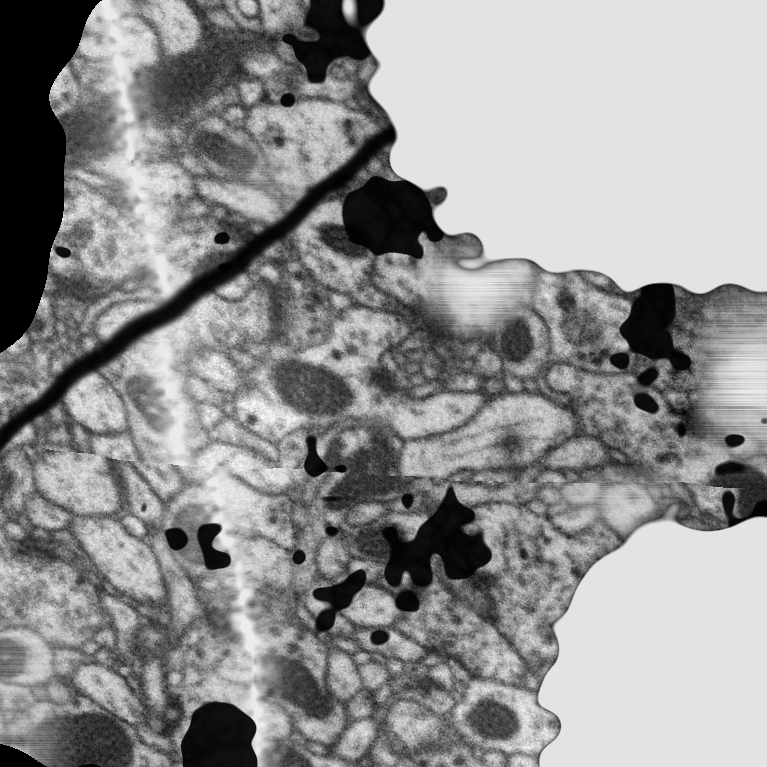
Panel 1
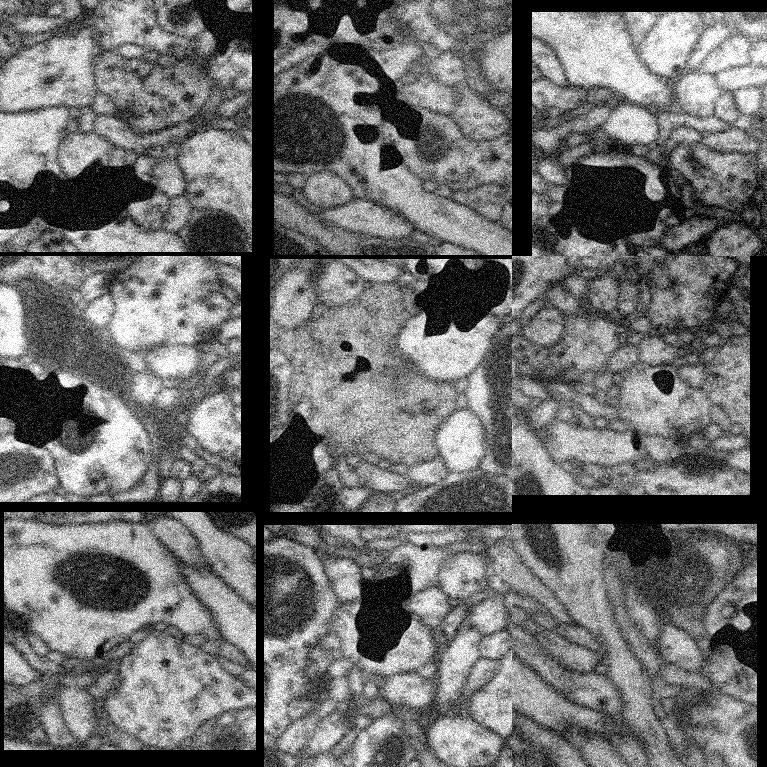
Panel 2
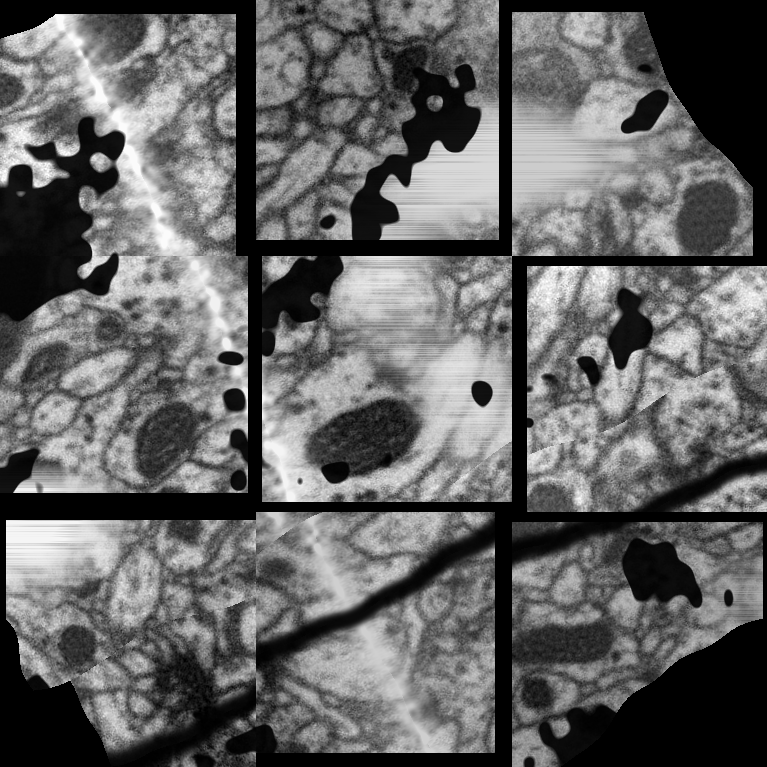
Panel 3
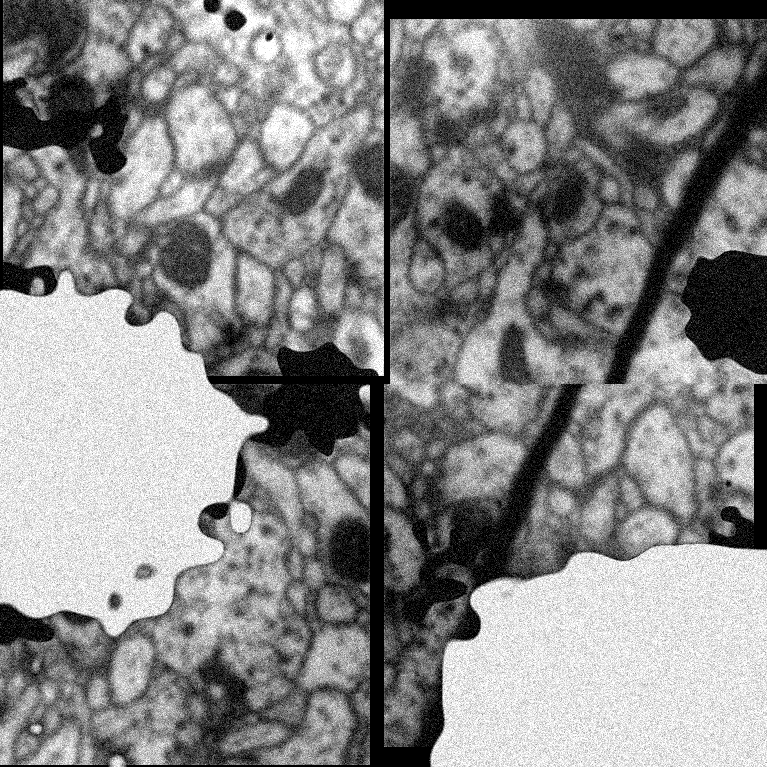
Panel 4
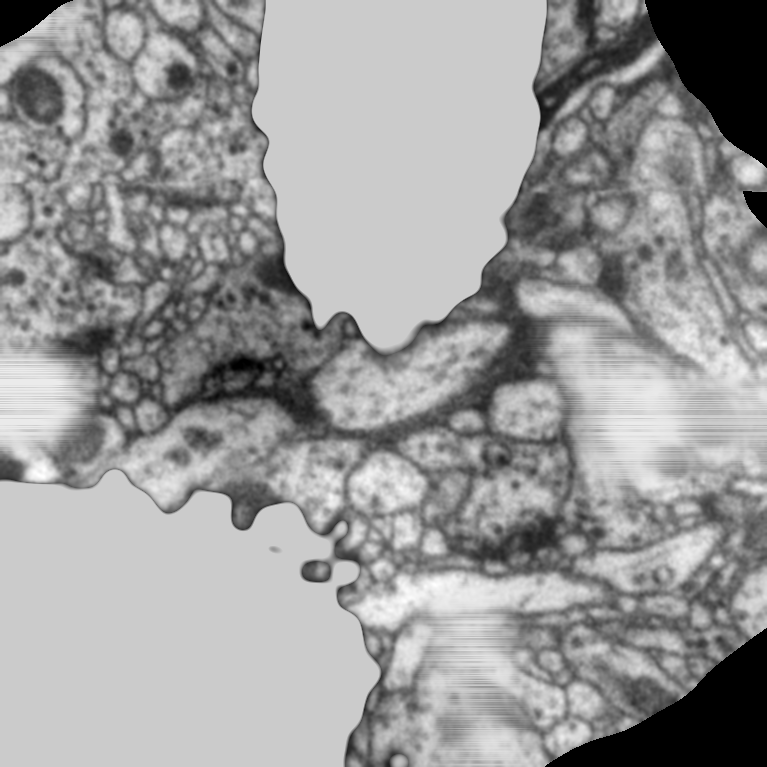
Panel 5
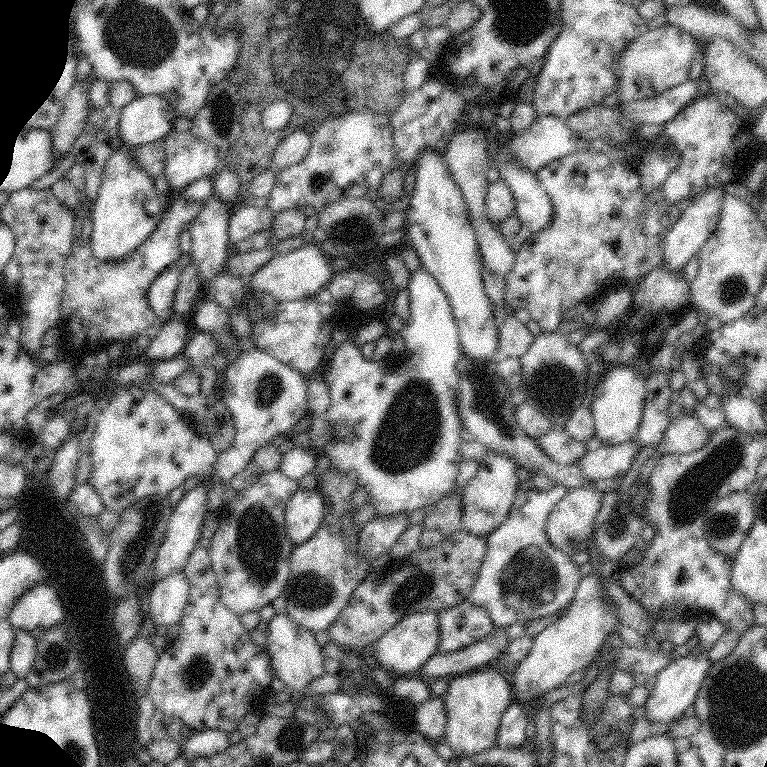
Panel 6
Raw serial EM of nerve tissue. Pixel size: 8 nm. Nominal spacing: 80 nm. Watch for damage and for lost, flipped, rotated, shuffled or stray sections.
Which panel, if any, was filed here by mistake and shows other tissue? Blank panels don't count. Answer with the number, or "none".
5

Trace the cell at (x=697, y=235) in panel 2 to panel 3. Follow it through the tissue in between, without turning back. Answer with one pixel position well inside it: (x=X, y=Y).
(x=323, y=41)

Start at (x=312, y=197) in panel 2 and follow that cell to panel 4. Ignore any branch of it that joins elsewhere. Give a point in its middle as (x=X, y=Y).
(x=524, y=145)

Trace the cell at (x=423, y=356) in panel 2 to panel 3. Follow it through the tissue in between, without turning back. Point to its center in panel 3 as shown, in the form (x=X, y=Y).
(x=611, y=108)

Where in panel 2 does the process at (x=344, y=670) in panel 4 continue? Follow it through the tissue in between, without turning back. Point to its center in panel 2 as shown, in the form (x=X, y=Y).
(x=675, y=645)

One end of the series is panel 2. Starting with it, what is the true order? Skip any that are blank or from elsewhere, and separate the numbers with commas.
2, 3, 6, 1, 4

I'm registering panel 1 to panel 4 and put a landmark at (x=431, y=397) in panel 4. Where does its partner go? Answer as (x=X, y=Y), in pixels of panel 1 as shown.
(x=397, y=329)

